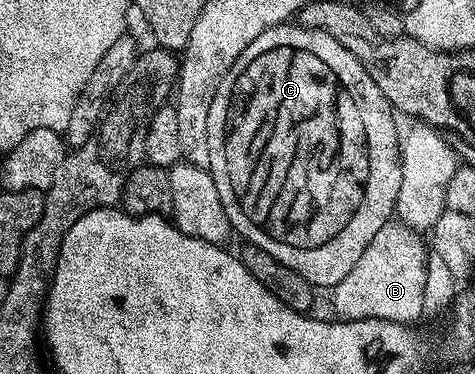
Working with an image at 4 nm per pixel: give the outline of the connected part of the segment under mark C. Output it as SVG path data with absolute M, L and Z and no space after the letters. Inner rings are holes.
M286 21L276 27L268 27L231 65L231 69L219 81L215 101L211 101L211 114L207 116L207 145L211 145L211 161L207 170L213 174L215 189L219 189L219 201L223 201L223 209L229 218L229 226L245 238L246 244L263 249L263 253L271 253L275 261L287 265L287 269L295 269L299 277L303 277L314 289L332 289L355 269L355 263L363 254L363 249L374 240L375 233L394 218L397 210L397 198L401 188L401 144L399 130L395 120L393 107L379 93L379 85L371 81L371 73L363 69L357 55L351 49L343 49L335 37L317 27L303 27Z

